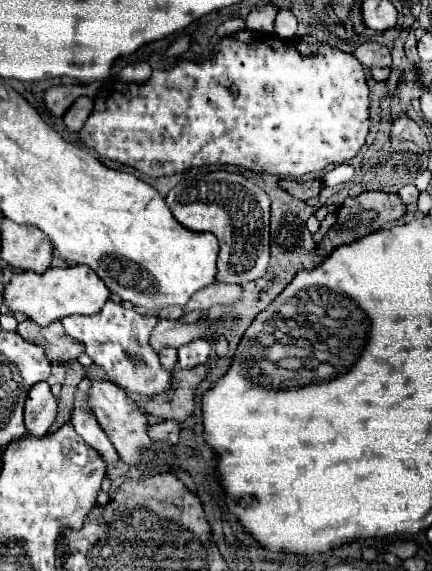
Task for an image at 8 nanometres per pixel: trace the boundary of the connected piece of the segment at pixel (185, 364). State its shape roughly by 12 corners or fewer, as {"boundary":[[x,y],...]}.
{"boundary":[[206,339],[178,349],[178,365],[192,369],[208,363],[210,345]]}

